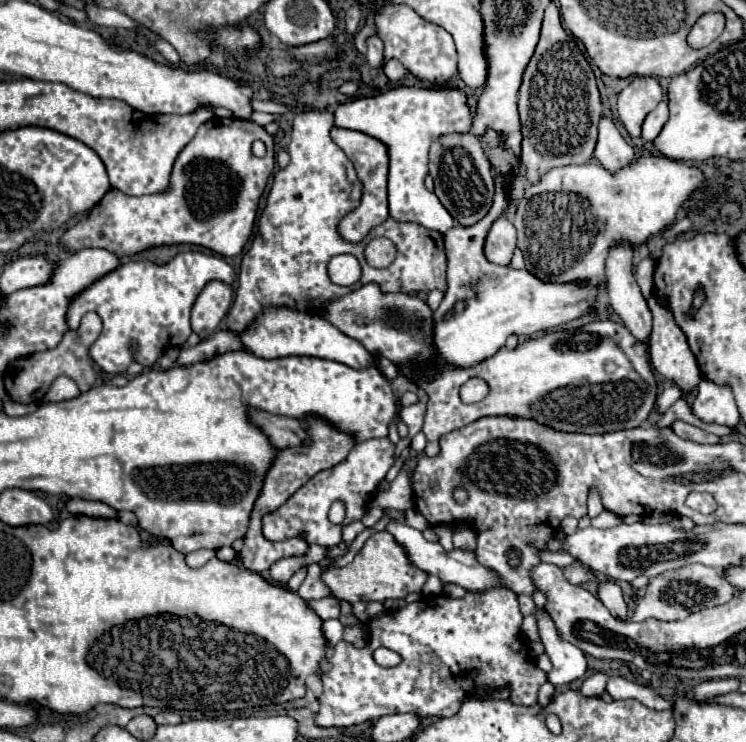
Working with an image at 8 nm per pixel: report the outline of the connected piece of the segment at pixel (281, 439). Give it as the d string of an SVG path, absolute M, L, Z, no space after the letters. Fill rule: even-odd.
M250 411L250 419L270 437L270 441L280 447L300 447L302 443L308 443L310 437L302 429L302 423L298 419L290 417L276 417L262 411Z

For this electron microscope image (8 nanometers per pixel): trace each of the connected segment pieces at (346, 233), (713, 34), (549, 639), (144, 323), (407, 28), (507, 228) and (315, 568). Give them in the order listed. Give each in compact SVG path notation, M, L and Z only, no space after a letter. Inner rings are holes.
M332 127L332 139L334 143L348 155L348 159L354 163L354 169L358 173L358 179L362 183L362 203L358 209L354 209L346 219L342 219L340 223L340 233L344 239L350 241L362 241L364 235L384 223L390 213L388 213L388 199L386 199L386 179L388 179L388 151L386 145L382 145L380 141L376 141L374 137L360 133L360 131L352 131L352 129L342 129L342 127Z
M722 13L705 14L694 23L686 41L692 49L702 49L702 47L708 47L722 31L724 31L724 15Z
M540 611L540 615L538 615L538 633L546 647L546 655L552 661L552 671L548 673L548 681L552 685L564 685L564 683L572 683L572 681L584 677L584 673L586 673L584 653L578 647L574 647L572 643L566 643L558 635L558 631L546 611Z
M202 251L178 253L166 265L154 265L150 261L128 261L118 271L102 277L94 287L86 289L66 315L72 331L78 329L80 319L88 311L96 311L102 317L102 333L90 347L90 357L106 373L120 375L126 373L132 361L138 361L144 367L152 367L156 359L172 349L180 347L190 329L190 311L200 291L208 281L226 281L234 283L236 271L218 255L206 255ZM136 345L136 351L132 349Z
M360 1L360 5L374 11L376 35L384 41L384 59L380 69L384 69L390 59L398 59L416 79L428 81L438 87L446 85L450 77L458 75L458 53L454 47L454 39L446 29L422 19L408 5L398 5L392 1Z
M498 217L486 235L484 243L486 259L496 265L510 265L514 247L516 247L516 229L512 221L508 221L506 217Z
M318 563L308 567L308 575L298 589L298 595L302 599L322 599L322 597L330 595L326 585L320 581L320 571L322 571L322 567Z

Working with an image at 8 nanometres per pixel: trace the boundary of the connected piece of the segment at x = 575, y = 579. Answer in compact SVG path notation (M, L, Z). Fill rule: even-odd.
M576 563L576 565L570 565L564 569L564 575L570 583L586 583L592 579L592 573L588 569L584 569L582 563Z

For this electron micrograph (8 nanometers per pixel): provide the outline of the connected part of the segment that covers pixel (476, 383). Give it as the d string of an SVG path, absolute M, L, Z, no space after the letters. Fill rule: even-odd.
M470 379L460 387L460 397L463 402L469 400L469 392L474 393L471 395L473 400L482 399L488 393L488 385L482 379Z

